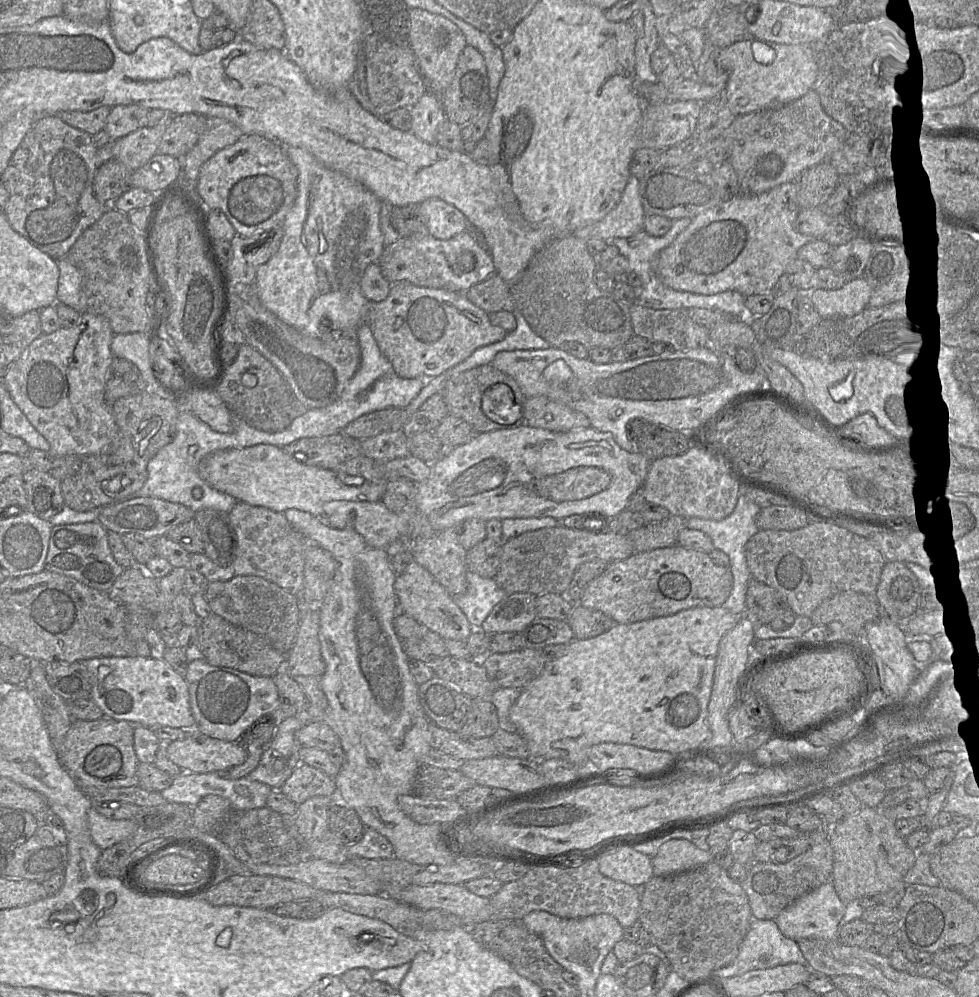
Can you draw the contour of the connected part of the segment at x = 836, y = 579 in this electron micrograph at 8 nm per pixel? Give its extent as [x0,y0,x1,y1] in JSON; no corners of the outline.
[745,522,887,617]

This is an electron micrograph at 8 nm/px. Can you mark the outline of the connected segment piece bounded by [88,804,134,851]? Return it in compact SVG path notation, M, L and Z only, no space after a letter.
M93 807L88 812L88 825L92 841L103 851L128 837L134 830L130 819L112 820Z

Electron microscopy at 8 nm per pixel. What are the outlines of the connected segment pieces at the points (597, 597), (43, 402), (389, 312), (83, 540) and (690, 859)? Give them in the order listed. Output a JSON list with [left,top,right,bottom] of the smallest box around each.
[[579,545,733,624],[3,311,119,455],[366,281,507,379],[44,522,125,592],[651,839,712,876]]

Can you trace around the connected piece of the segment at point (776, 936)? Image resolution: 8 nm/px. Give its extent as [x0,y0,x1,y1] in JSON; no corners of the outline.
[714,919,806,979]

